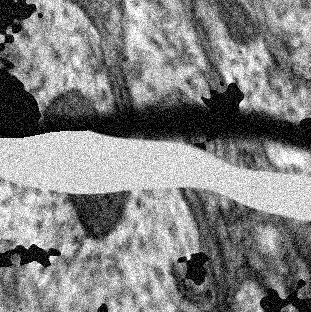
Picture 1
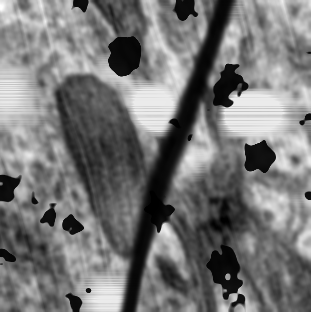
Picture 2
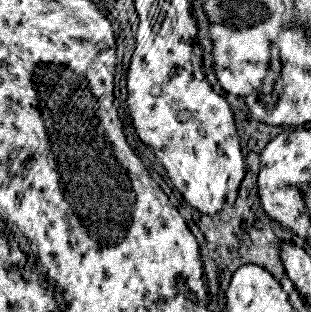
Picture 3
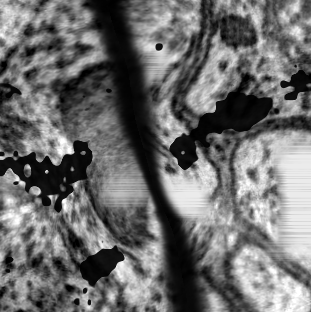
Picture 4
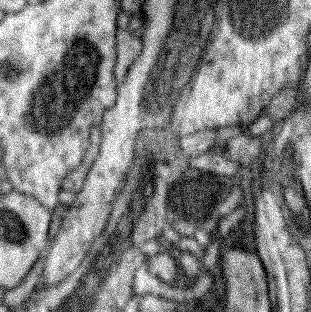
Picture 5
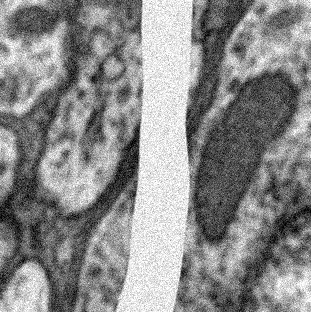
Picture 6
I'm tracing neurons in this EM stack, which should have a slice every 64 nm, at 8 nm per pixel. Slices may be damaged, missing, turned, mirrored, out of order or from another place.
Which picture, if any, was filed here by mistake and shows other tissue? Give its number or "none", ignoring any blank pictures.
5

